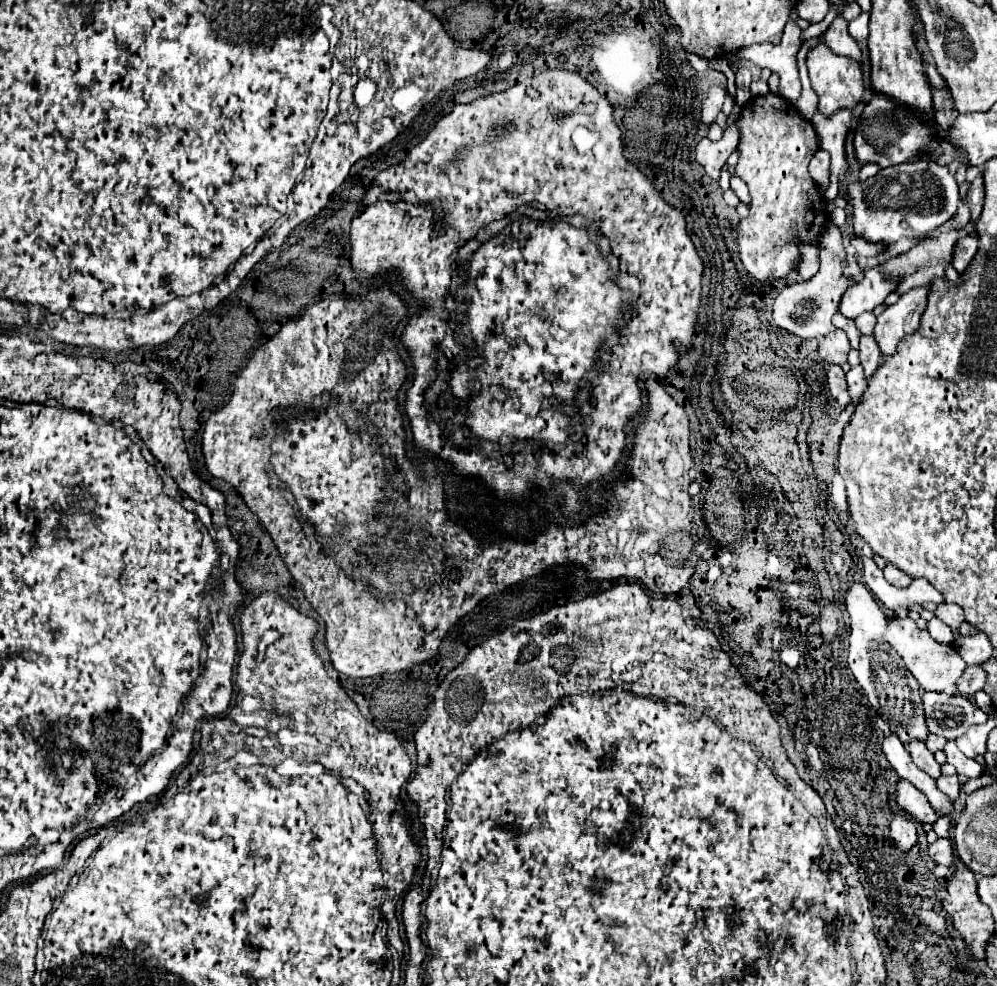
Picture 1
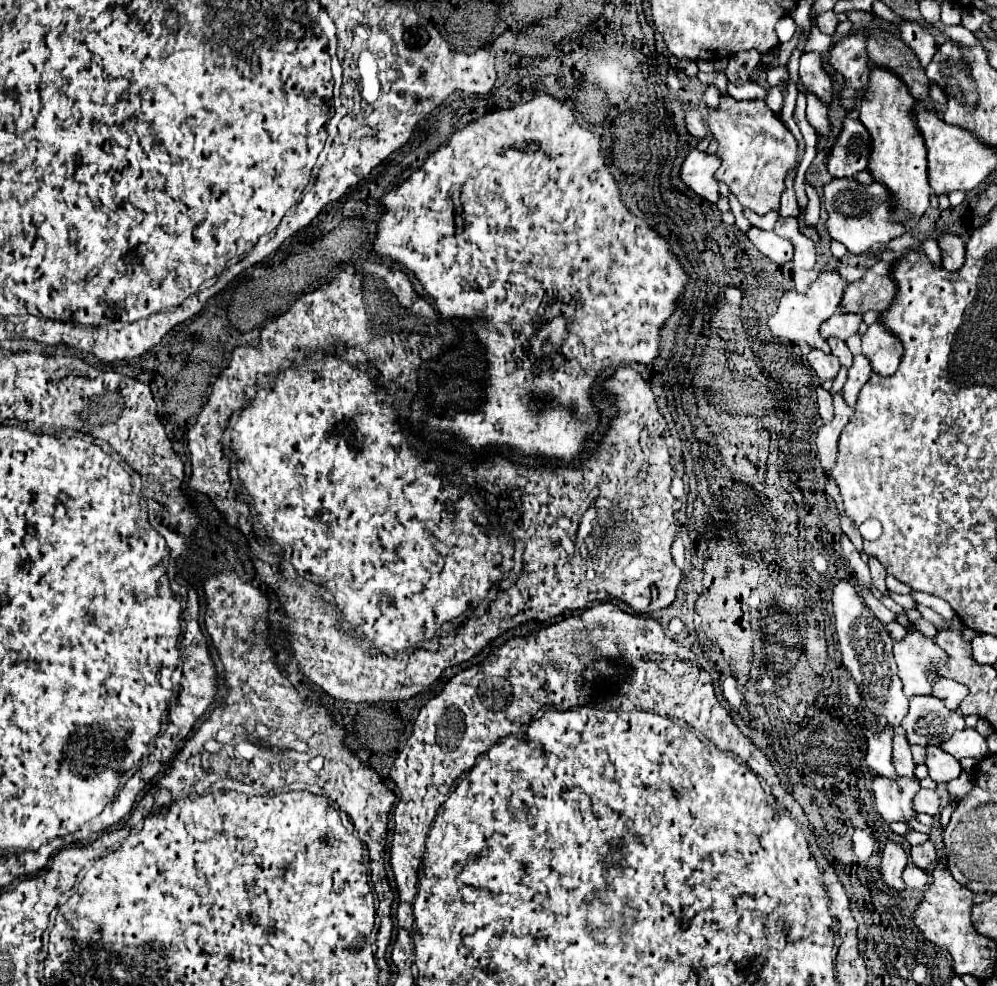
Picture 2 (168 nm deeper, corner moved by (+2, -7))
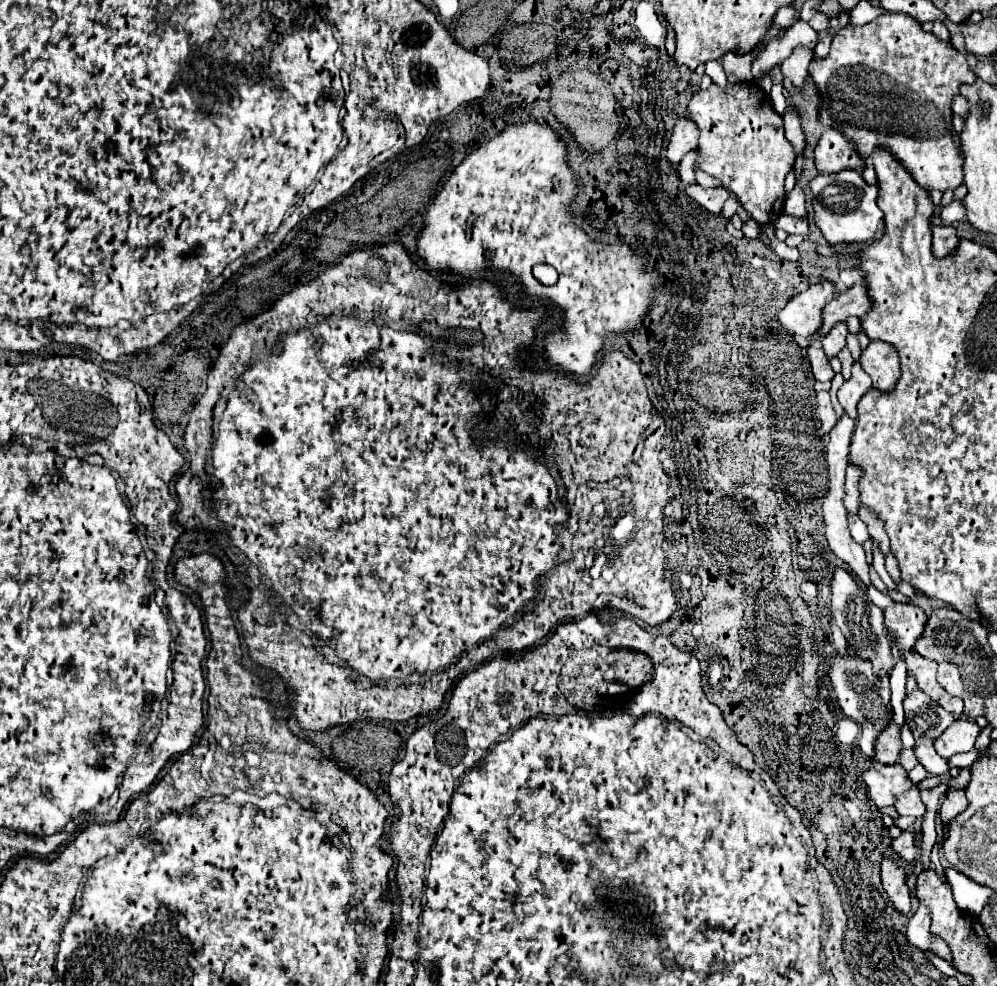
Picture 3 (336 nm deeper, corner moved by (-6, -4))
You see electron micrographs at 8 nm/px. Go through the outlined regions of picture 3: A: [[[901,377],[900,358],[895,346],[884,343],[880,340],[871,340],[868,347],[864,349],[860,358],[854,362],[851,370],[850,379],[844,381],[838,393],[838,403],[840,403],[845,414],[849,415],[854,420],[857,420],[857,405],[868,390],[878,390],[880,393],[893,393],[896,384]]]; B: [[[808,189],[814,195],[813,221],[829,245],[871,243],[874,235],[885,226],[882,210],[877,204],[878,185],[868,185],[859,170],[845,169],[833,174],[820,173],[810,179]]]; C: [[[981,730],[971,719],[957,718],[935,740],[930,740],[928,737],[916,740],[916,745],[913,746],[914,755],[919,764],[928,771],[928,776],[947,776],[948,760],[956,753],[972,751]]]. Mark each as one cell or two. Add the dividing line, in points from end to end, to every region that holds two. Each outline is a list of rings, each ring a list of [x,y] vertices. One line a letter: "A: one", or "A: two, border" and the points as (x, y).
A: two, border (856, 362), (870, 378), (872, 388)
B: one
C: two, border (933, 740), (932, 743), (935, 750), (947, 760)

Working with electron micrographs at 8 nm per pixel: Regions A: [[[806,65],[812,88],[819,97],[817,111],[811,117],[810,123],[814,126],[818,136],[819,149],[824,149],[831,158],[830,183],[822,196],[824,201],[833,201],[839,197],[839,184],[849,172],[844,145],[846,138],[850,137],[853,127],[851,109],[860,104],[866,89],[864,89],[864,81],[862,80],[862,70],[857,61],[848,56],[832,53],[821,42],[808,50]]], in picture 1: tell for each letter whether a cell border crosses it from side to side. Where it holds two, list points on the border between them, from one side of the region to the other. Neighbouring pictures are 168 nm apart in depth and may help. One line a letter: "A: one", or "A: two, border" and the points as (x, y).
A: two, border (850, 109), (847, 107), (838, 108), (829, 114), (825, 114), (819, 109), (817, 110)

